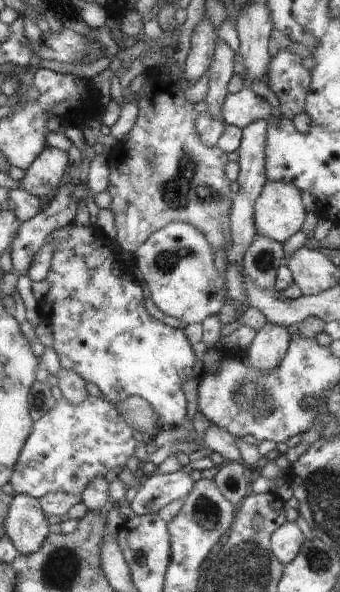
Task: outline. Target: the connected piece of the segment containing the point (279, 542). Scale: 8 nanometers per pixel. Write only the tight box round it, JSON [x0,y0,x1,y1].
[269,521,304,565]

